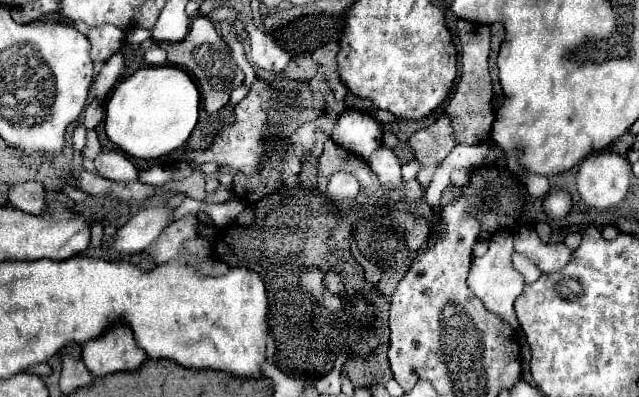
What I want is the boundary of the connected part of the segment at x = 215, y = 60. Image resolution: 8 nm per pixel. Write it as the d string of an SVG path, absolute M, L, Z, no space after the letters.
M195 16L191 20L191 28L185 40L181 42L165 42L161 44L161 48L167 52L167 62L173 66L179 66L181 70L189 72L191 78L195 80L201 98L203 98L203 106L209 114L219 112L231 96L231 90L241 86L245 80L245 74L241 72L241 68L235 64L229 46L223 42L223 38L219 36L219 32L215 30L213 22L207 16Z

